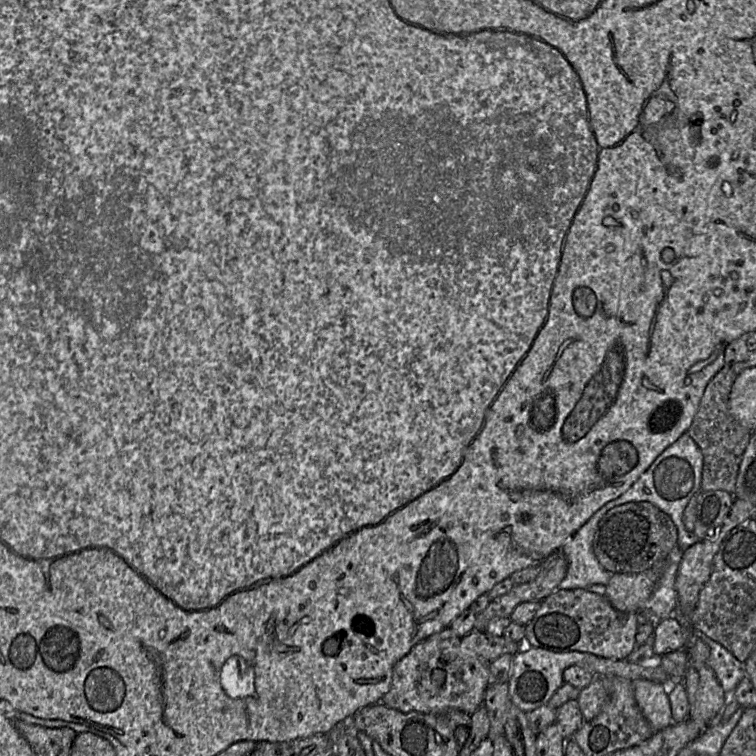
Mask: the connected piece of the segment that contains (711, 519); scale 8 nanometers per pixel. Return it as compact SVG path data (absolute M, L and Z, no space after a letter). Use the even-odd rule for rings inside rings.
M723 490L701 492L698 495L694 534L699 539L710 536L730 512L735 498Z

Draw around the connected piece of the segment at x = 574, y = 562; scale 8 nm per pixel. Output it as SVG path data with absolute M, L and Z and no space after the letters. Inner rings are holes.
M606 504L596 511L559 550L566 557L568 568L558 589L586 589L595 584L607 585L615 574L600 565L593 551L594 535L605 511Z

